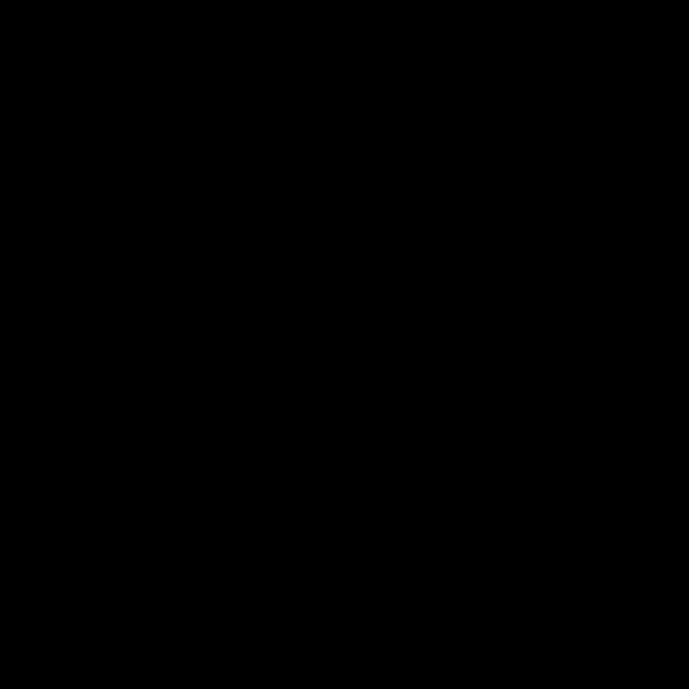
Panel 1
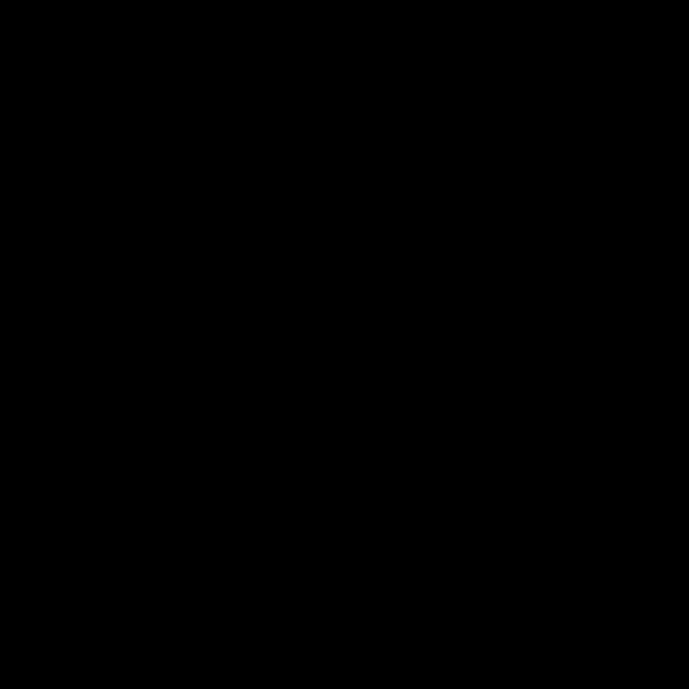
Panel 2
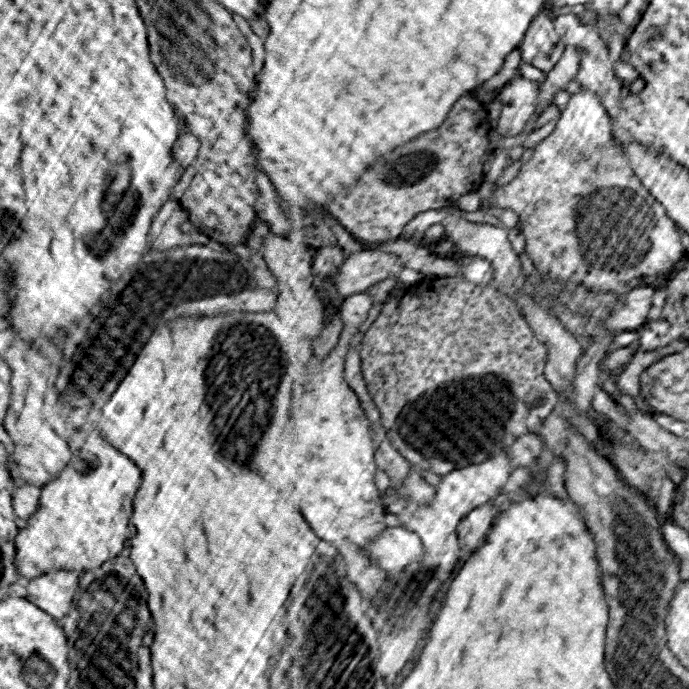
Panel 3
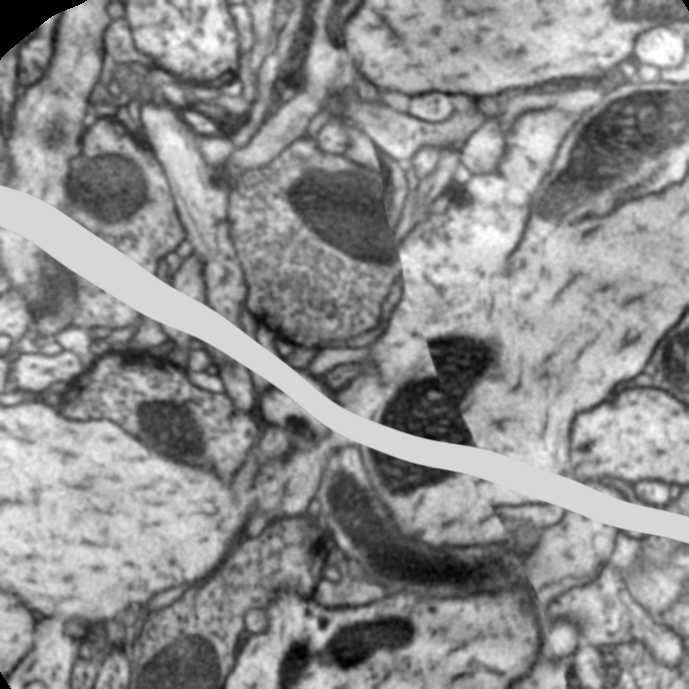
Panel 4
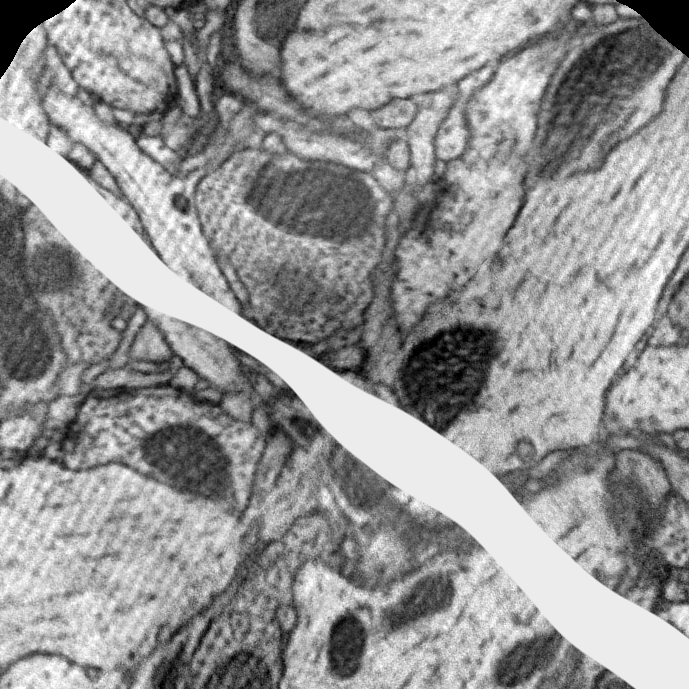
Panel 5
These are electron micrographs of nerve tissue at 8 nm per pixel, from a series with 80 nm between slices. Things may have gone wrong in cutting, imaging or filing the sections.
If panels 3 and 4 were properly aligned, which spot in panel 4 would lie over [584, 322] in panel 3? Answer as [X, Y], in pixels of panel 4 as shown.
[205, 161]

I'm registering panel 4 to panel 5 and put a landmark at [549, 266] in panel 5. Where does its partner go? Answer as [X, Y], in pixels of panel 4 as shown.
[547, 294]

